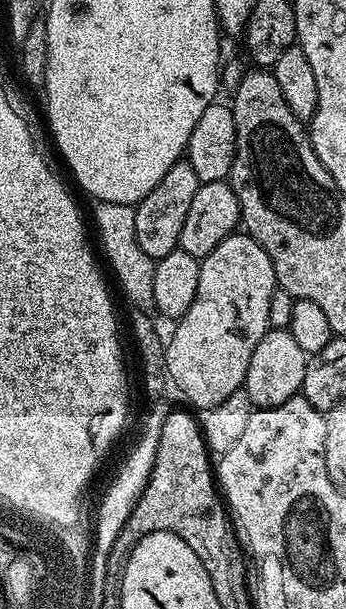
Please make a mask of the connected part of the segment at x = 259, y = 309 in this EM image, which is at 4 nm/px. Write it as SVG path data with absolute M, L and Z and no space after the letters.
M236 231L229 234L209 255L199 263L199 278L197 279L197 295L193 307L180 317L171 333L171 342L165 345L165 368L169 381L183 392L183 397L191 405L196 405L199 411L209 407L217 407L221 399L229 399L233 391L244 388L249 359L253 359L253 351L257 343L261 343L269 328L269 299L273 299L277 286L275 272L269 255L248 237L246 232Z

